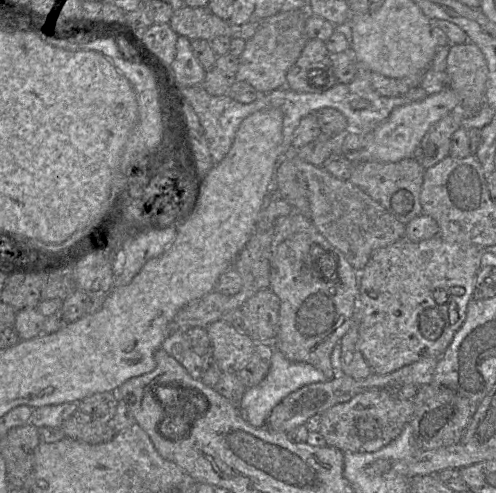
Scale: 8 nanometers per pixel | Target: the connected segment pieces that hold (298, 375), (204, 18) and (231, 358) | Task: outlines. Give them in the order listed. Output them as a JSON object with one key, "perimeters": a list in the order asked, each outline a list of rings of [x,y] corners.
{"perimeters":[[[[274,349],[267,376],[257,386],[247,389],[239,404],[241,416],[252,426],[262,427],[266,424],[272,409],[290,393],[312,383],[327,381],[328,379],[323,372],[312,365],[302,362],[291,362],[278,349]]],[[[177,3],[169,21],[170,27],[178,36],[189,40],[212,41],[220,36],[230,37],[229,21],[224,21],[208,10],[190,8]]],[[[223,320],[211,323],[206,330],[212,344],[212,355],[222,372],[236,374],[247,365],[256,345],[256,342],[248,334],[237,331]]]]}

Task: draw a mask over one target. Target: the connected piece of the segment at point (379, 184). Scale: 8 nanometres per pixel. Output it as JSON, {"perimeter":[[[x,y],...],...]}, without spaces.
{"perimeter":[[[413,157],[398,162],[369,160],[355,163],[348,180],[383,206],[398,221],[407,225],[422,214],[420,195],[424,172],[425,169]]]}

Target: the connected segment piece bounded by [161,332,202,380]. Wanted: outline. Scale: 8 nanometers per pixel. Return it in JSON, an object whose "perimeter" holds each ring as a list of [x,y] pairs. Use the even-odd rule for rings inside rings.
{"perimeter":[[[172,332],[164,339],[161,349],[176,359],[196,380],[202,378],[202,358],[194,352],[185,332]]]}

